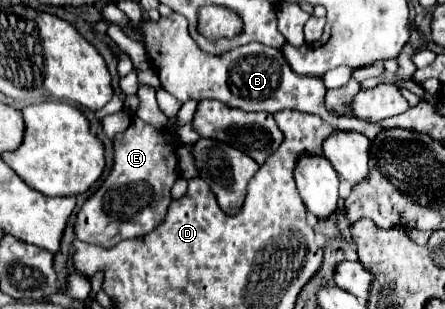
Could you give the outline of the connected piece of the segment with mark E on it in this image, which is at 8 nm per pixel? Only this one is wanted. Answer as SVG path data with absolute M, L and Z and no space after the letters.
M132 115L130 127L114 137L114 167L100 189L84 203L76 217L76 237L84 243L114 247L128 237L142 237L164 221L172 201L170 189L180 177L176 147L160 129Z

